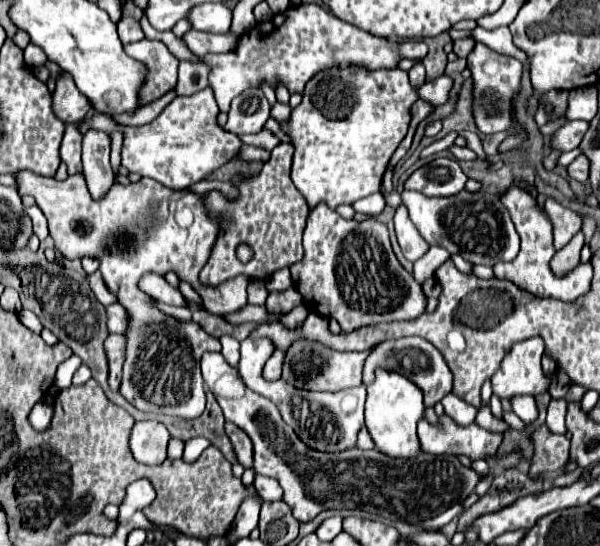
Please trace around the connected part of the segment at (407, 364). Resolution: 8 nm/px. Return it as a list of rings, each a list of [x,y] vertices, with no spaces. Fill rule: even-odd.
[[[408,336],[400,340],[386,340],[378,344],[372,354],[366,358],[364,366],[364,384],[370,384],[374,378],[374,368],[382,366],[386,370],[404,374],[408,380],[412,380],[420,390],[424,390],[424,404],[434,406],[440,402],[448,392],[452,392],[452,372],[444,360],[444,356],[424,338],[418,336]]]

